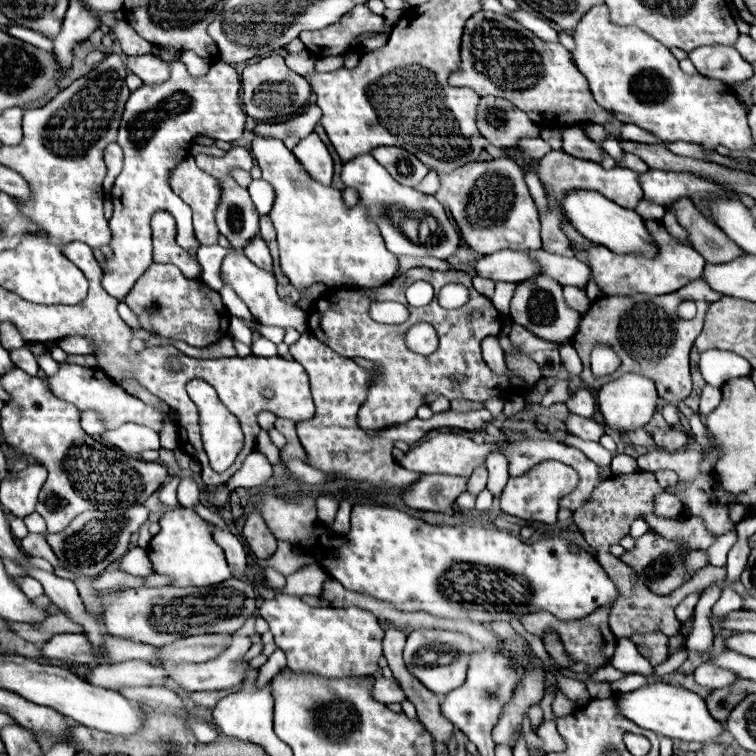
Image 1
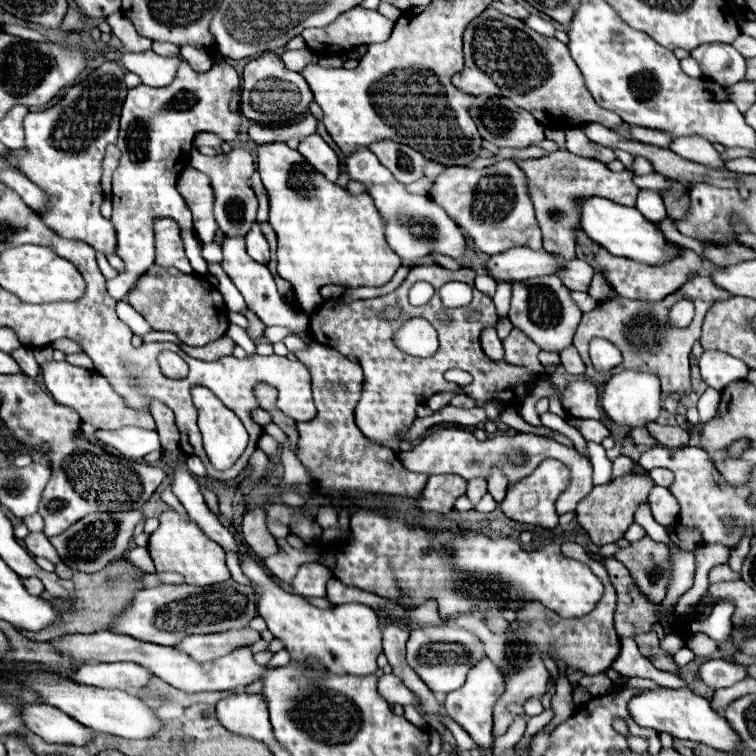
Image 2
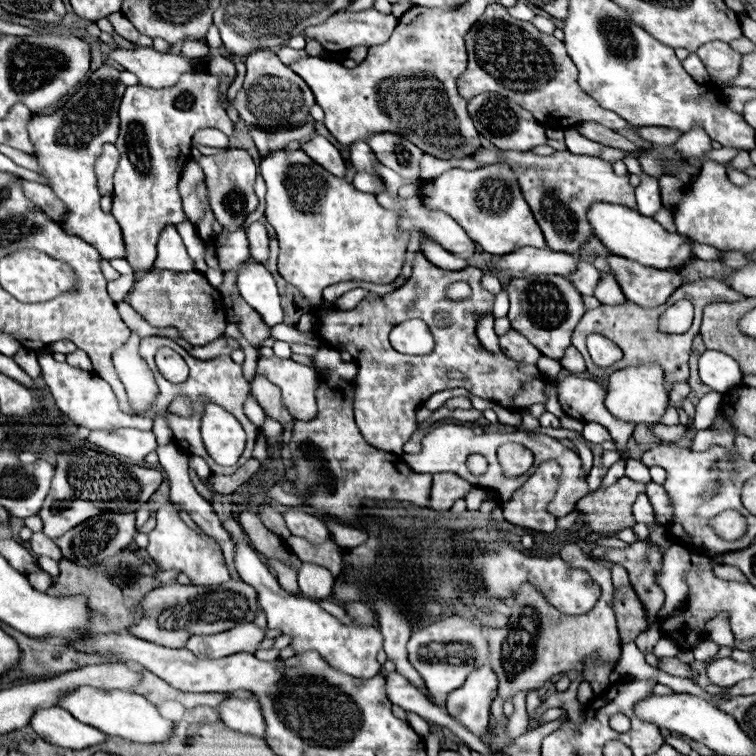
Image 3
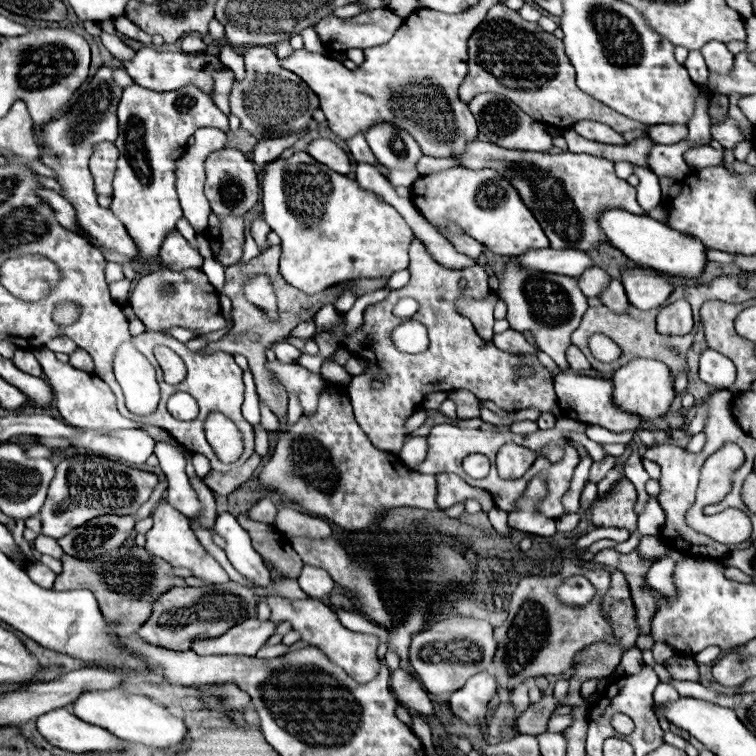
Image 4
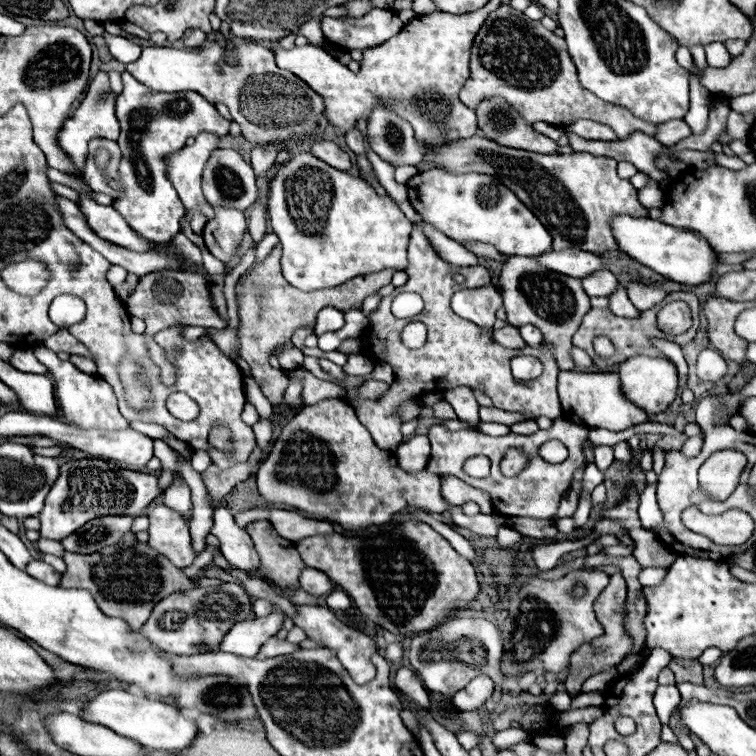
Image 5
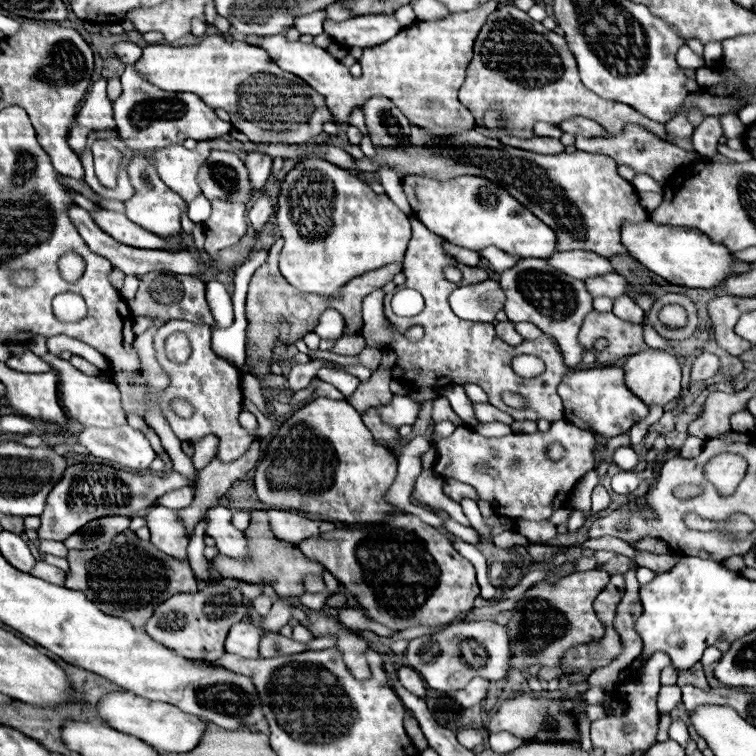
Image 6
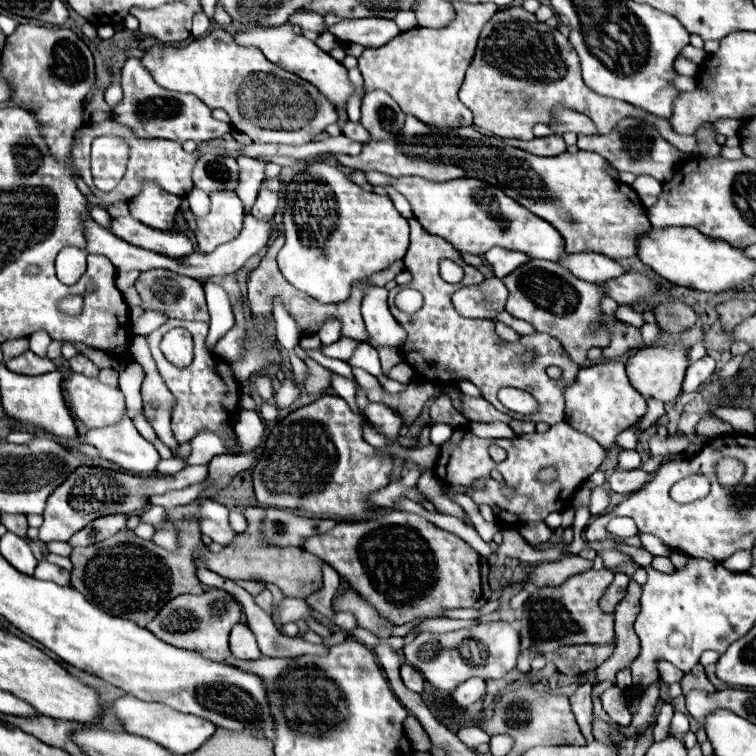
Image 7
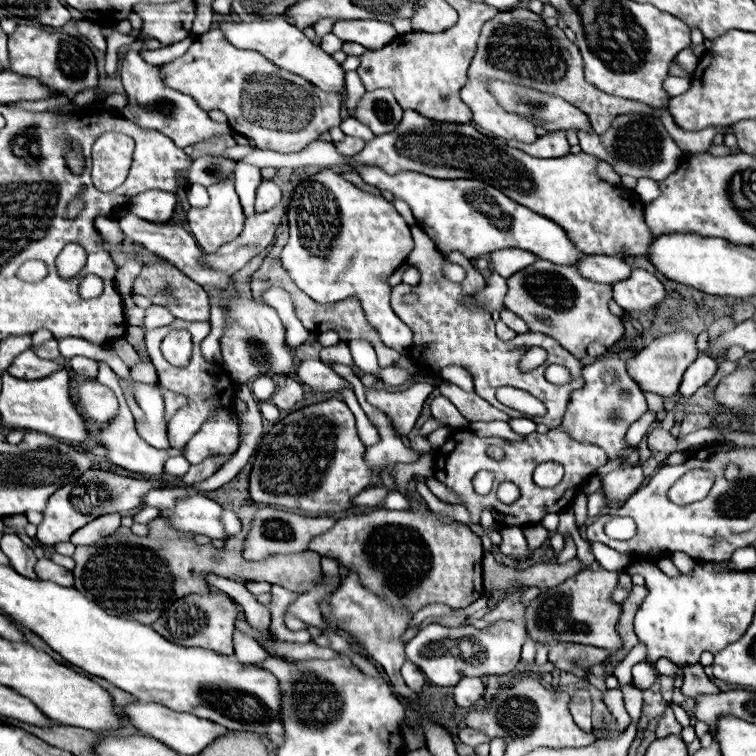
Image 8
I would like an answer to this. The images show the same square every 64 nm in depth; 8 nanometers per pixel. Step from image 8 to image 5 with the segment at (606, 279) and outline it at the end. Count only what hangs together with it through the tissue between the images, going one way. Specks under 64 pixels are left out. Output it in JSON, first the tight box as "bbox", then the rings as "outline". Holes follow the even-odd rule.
{"bbox":[536,248,606,278],"outline":[[[568,248],[562,252],[546,252],[536,258],[544,268],[566,274],[570,278],[586,278],[598,270],[604,270],[606,266],[602,264],[600,256],[576,248]]]}

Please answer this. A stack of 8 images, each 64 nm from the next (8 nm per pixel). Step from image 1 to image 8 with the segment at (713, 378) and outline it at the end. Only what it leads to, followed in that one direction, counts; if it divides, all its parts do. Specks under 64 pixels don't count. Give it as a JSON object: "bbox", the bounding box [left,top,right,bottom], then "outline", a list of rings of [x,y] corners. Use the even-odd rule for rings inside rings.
{"bbox":[678,356,718,398],"outline":[[[698,356],[688,370],[684,372],[684,378],[680,382],[678,392],[686,398],[690,398],[698,388],[702,388],[718,370],[718,364],[710,356]]]}

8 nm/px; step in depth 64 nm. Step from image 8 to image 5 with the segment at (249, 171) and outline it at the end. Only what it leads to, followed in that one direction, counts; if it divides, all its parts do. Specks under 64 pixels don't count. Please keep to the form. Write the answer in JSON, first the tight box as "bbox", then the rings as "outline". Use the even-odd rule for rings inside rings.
{"bbox":[250,144,278,178],"outline":[[[274,144],[256,146],[256,148],[252,150],[250,166],[252,166],[254,172],[256,172],[256,178],[264,178],[264,176],[268,174],[268,170],[274,166],[276,154],[278,154],[278,148],[276,148]]]}

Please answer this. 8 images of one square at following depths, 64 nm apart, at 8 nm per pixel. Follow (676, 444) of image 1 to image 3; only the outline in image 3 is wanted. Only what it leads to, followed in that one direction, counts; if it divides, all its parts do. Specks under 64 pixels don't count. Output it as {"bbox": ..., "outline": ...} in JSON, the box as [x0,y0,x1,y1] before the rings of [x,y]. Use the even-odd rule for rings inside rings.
{"bbox":[652,423,687,443],"outline":[[[658,423],[658,426],[652,428],[652,432],[656,432],[662,440],[676,443],[680,438],[684,438],[684,434],[687,433],[687,427],[681,424],[673,425],[668,428],[668,426]]]}

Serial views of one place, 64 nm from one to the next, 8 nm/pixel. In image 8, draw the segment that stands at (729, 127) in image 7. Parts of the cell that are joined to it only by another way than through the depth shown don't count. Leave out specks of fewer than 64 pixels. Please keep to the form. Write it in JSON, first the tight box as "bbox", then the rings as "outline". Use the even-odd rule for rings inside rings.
{"bbox":[460,8,728,152],"outline":[[[518,8],[518,10],[512,10],[508,14],[498,12],[492,20],[488,20],[482,28],[472,66],[468,70],[470,80],[460,92],[462,100],[472,108],[472,122],[480,128],[490,130],[496,138],[534,142],[538,136],[533,122],[528,122],[526,118],[516,118],[516,114],[502,112],[502,108],[496,104],[496,100],[492,98],[492,94],[486,88],[488,78],[500,78],[500,80],[516,82],[516,84],[522,84],[522,86],[528,86],[528,88],[534,88],[540,92],[562,96],[564,100],[568,100],[570,104],[574,104],[576,108],[580,108],[584,114],[590,116],[592,130],[596,134],[604,134],[608,130],[608,126],[612,124],[612,118],[616,118],[618,114],[648,112],[648,114],[652,114],[664,122],[664,128],[676,140],[680,150],[684,150],[684,152],[708,152],[712,138],[716,134],[724,134],[724,130],[728,130],[728,128],[720,126],[720,128],[706,128],[706,130],[698,130],[698,132],[688,132],[688,130],[682,130],[674,122],[674,118],[668,110],[652,108],[652,106],[646,106],[642,102],[610,96],[610,94],[598,90],[594,84],[586,82],[586,78],[584,78],[584,62],[582,62],[578,46],[572,44],[566,38],[564,30],[560,30],[558,26],[548,28],[542,20],[532,20],[536,16],[538,14],[532,14],[526,8],[524,10]]]}

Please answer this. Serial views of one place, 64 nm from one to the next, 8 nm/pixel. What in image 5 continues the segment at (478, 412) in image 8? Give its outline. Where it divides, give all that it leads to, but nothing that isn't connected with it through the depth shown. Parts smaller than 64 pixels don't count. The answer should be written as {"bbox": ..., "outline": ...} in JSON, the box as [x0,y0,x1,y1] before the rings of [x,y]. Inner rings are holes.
{"bbox":[480,406,526,426],"outline":[[[480,406],[480,420],[482,420],[482,422],[500,422],[500,424],[512,426],[514,422],[522,422],[522,420],[526,420],[526,418],[524,418],[522,414],[512,414],[512,412],[506,412],[506,410]]]}

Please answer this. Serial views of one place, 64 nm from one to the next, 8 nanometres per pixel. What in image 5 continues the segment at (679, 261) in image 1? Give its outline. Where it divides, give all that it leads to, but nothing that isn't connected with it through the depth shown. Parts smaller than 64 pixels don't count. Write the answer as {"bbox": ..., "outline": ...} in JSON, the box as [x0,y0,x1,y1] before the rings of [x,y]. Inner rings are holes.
{"bbox":[628,282,666,310],"outline":[[[630,282],[628,284],[628,296],[632,300],[632,304],[638,310],[650,310],[652,306],[656,306],[658,302],[664,300],[666,292],[656,286],[656,284],[640,284],[640,282]]]}

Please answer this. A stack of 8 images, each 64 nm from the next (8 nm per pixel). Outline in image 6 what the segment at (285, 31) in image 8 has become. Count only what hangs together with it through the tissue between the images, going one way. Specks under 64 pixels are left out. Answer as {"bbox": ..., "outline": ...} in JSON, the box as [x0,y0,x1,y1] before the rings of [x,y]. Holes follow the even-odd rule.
{"bbox":[250,2,498,134],"outline":[[[486,2],[484,6],[478,6],[474,10],[454,12],[442,22],[414,22],[396,38],[384,42],[384,46],[364,50],[360,58],[360,78],[352,78],[348,68],[326,50],[314,44],[304,44],[300,40],[288,42],[286,34],[258,36],[250,42],[264,48],[282,70],[304,78],[314,90],[324,94],[324,98],[328,100],[328,108],[332,108],[334,122],[348,122],[352,108],[364,106],[366,98],[370,98],[372,94],[384,94],[392,98],[396,106],[400,106],[410,122],[416,122],[416,126],[424,126],[424,130],[428,130],[430,134],[460,134],[474,128],[476,122],[472,112],[460,104],[458,88],[466,78],[474,40],[496,6],[498,2]]]}

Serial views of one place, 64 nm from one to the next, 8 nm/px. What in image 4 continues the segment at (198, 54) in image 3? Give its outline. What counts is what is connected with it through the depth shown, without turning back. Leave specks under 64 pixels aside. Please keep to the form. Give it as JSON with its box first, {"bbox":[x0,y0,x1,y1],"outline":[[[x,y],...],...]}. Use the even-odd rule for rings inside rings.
{"bbox":[182,32,206,52],"outline":[[[192,32],[192,34],[182,38],[182,50],[184,52],[202,52],[204,48],[206,48],[206,44],[204,44],[202,36],[196,34],[196,32]]]}

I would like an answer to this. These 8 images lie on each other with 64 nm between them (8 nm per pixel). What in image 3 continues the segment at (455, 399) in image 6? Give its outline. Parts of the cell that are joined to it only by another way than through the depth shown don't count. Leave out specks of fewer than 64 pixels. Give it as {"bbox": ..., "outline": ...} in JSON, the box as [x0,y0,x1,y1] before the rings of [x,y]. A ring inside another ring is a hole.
{"bbox":[418,408,482,428],"outline":[[[440,408],[440,410],[432,412],[432,416],[430,416],[428,420],[424,420],[418,428],[426,428],[426,426],[430,426],[432,422],[440,420],[440,418],[456,418],[456,420],[460,420],[460,422],[474,422],[474,420],[482,418],[482,412],[480,412],[480,410],[474,410],[474,408],[470,408],[470,410],[460,410],[460,408],[456,408],[456,410],[446,410],[446,408]]]}

